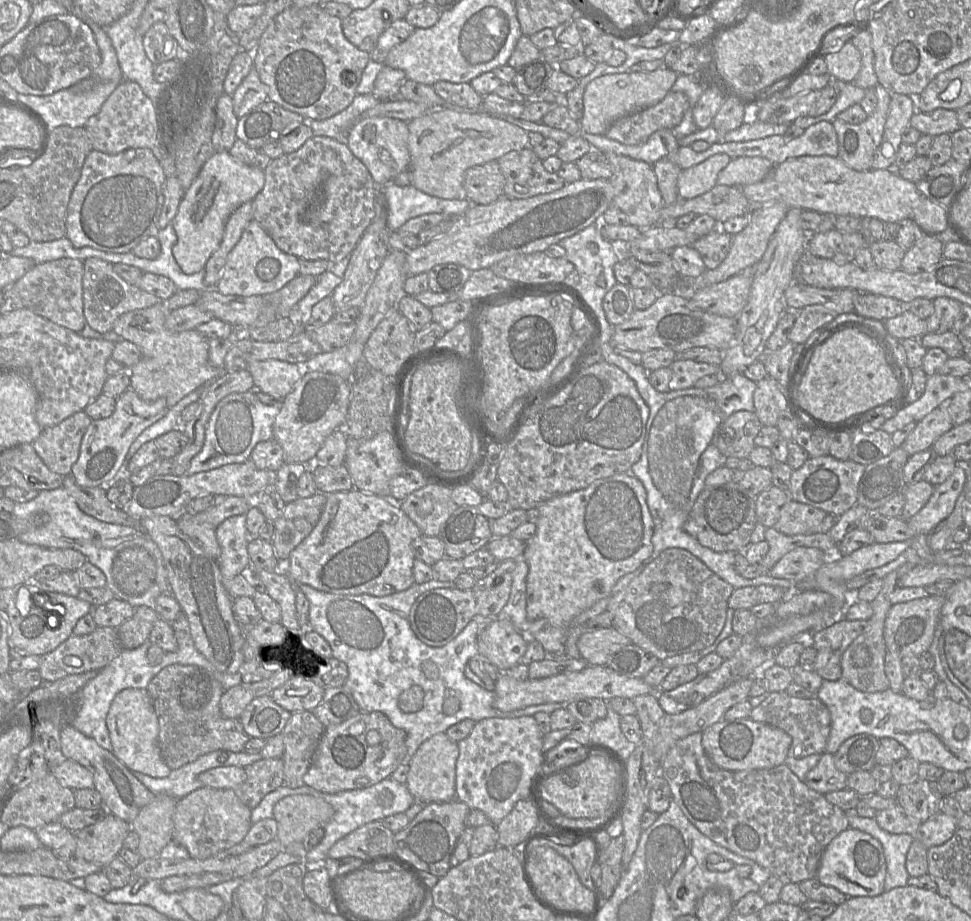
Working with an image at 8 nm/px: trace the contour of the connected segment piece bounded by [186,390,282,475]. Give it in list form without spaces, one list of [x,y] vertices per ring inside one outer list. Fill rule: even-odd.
[[[254,390],[232,393],[216,405],[206,427],[205,442],[201,451],[191,460],[186,475],[193,475],[227,464],[243,463],[250,459],[257,443],[274,438],[273,424],[281,411],[281,402],[263,404]]]

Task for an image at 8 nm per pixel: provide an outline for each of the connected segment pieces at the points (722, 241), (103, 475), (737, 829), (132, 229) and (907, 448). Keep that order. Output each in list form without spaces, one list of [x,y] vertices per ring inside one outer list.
[[[719,225],[708,235],[697,239],[693,247],[701,256],[707,269],[717,268],[726,258],[732,242],[732,235],[723,231]]]
[[[131,389],[116,398],[112,415],[92,420],[82,438],[79,457],[71,470],[76,483],[84,487],[105,487],[113,484],[122,473],[127,474],[127,453],[130,446],[147,427],[161,419],[167,410],[165,398],[145,401]]]
[[[697,732],[678,740],[660,767],[660,774],[670,786],[672,799],[688,820],[715,843],[766,868],[784,885],[799,884],[816,877],[828,844],[849,828],[844,811],[827,801],[825,795],[810,789],[786,764],[746,771],[728,771],[718,767],[706,755],[701,739],[702,733]]]
[[[132,148],[114,155],[93,149],[69,199],[65,236],[79,248],[132,252],[145,238],[157,236],[165,180],[162,166],[150,148]]]
[[[937,407],[916,423],[901,447],[908,456],[930,449],[934,442],[953,426],[948,412]]]

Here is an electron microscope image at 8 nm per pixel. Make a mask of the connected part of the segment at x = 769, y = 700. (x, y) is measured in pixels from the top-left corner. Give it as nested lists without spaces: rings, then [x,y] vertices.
[[[786,691],[769,692],[766,698],[752,709],[749,719],[779,728],[791,737],[792,742],[788,750],[787,758],[802,759],[813,754],[823,754],[831,731],[829,710],[818,697],[800,699],[790,696]]]

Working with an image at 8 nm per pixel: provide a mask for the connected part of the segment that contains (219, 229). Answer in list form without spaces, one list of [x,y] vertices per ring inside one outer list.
[[[214,152],[207,160],[184,192],[171,222],[177,236],[172,253],[185,274],[194,274],[204,269],[221,243],[225,224],[232,212],[243,203],[253,201],[264,183],[264,171],[238,161],[229,152]]]

